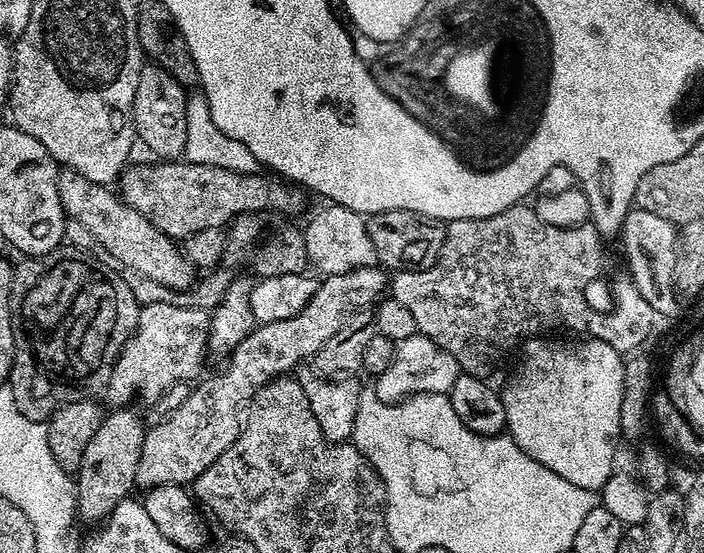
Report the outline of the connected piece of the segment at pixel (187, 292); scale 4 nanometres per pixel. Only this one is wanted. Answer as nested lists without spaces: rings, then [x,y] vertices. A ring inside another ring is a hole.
[[[247,212],[242,214],[227,225],[223,266],[209,271],[205,275],[208,276],[205,280],[204,277],[197,279],[191,288],[177,290],[162,286],[162,282],[150,282],[150,278],[142,278],[132,274],[127,277],[130,294],[134,294],[134,298],[141,306],[154,302],[166,302],[166,306],[190,306],[191,308],[211,310],[220,303],[226,290],[232,285],[234,272],[228,268],[247,270],[260,278],[294,274],[295,272],[303,273],[308,264],[306,242],[301,225],[292,223],[296,222],[281,212]]]

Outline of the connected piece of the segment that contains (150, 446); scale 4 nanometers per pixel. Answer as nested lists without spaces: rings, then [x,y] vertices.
[[[380,266],[355,268],[346,274],[324,276],[317,283],[316,293],[310,302],[294,318],[282,322],[261,324],[223,361],[224,369],[217,376],[204,380],[193,387],[190,398],[162,422],[151,425],[145,431],[142,454],[136,467],[136,488],[147,490],[154,486],[171,484],[191,485],[202,470],[213,464],[238,438],[242,427],[240,407],[251,401],[256,393],[268,383],[291,373],[299,360],[311,361],[323,348],[331,335],[360,309],[375,305],[386,292],[385,269]]]

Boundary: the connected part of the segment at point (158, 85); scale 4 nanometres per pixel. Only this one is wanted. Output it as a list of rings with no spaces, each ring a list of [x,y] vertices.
[[[148,62],[143,65],[140,69],[140,73],[138,74],[138,86],[134,90],[134,102],[132,103],[132,126],[136,130],[136,134],[139,140],[139,143],[142,145],[145,144],[146,147],[149,148],[150,151],[153,152],[153,157],[159,158],[164,162],[176,162],[183,157],[184,147],[186,146],[186,106],[188,105],[189,93],[185,88],[178,83],[173,76],[168,74],[166,70],[162,70],[162,66],[158,66],[157,64]]]

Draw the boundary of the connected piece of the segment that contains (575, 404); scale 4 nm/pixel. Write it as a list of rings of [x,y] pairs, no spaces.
[[[529,338],[523,341],[524,357],[512,372],[508,385],[502,388],[506,410],[506,432],[512,440],[542,466],[554,470],[558,478],[574,482],[596,492],[613,476],[616,443],[622,440],[620,415],[624,389],[625,357],[615,352],[605,340],[572,338],[569,344],[548,338]]]

